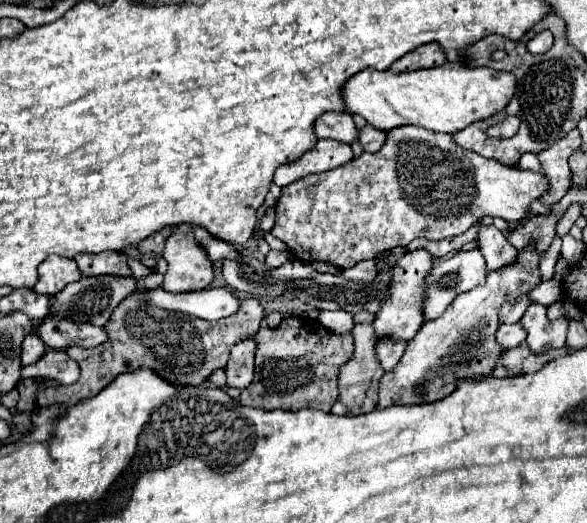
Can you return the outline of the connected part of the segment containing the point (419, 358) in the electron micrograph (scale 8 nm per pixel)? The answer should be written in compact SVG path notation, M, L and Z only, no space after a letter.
M528 242L522 250L518 250L516 258L518 260L500 270L490 270L486 274L486 284L456 296L440 318L420 326L420 332L408 342L398 366L382 376L378 408L388 408L392 404L436 402L448 396L456 388L458 380L476 380L492 374L496 358L502 352L494 338L500 326L498 310L502 302L516 300L520 294L528 292L528 288L540 282L540 254L536 252L534 242Z

